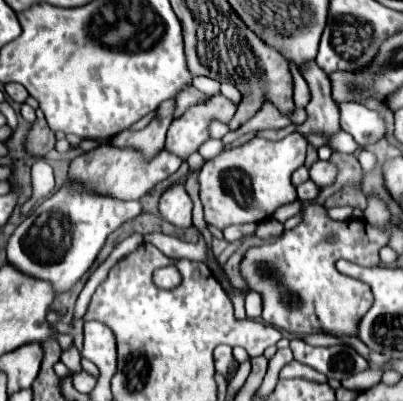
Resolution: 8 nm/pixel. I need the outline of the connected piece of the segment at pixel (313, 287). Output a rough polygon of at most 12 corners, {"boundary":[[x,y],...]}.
{"boundary":[[322,206],[252,246],[238,270],[262,318],[298,338],[356,336],[372,290],[340,258],[386,232]]}

